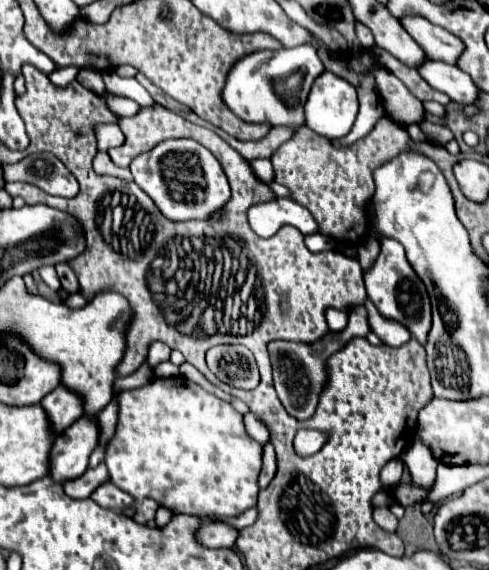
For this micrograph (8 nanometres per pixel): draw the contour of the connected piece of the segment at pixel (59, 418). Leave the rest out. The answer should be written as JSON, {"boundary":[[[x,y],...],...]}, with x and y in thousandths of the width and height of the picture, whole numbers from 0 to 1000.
{"boundary":[[[135,677],[110,681],[98,695],[90,695],[86,712],[106,740],[110,758],[127,758],[147,744],[147,737],[160,737],[172,726],[172,702],[164,691]]]}

